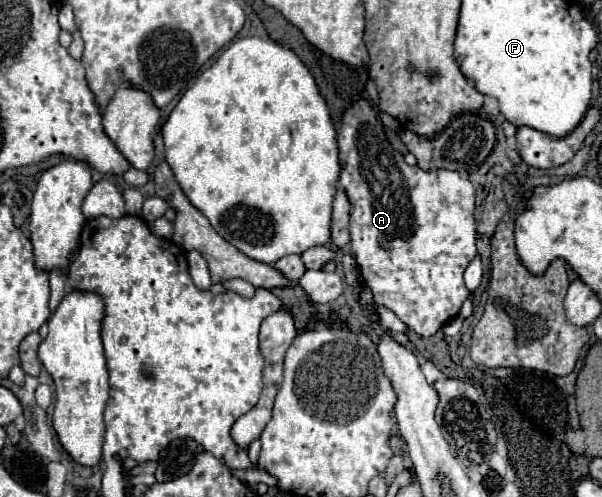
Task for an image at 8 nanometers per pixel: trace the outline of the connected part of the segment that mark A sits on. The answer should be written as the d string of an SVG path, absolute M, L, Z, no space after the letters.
M358 100L354 102L342 116L342 126L338 132L338 146L340 146L340 162L344 164L342 172L340 172L340 184L346 190L346 196L352 204L350 208L350 250L354 252L354 258L360 266L362 276L366 278L368 288L374 294L376 304L386 306L388 310L392 310L402 322L408 324L408 328L412 328L416 334L420 336L432 336L438 328L442 328L448 320L452 320L454 316L458 316L462 302L470 296L470 290L464 286L462 274L466 270L466 266L472 262L472 258L476 256L476 222L474 222L474 186L468 178L464 178L460 172L452 172L452 170L420 170L420 168L410 168L404 162L404 156L400 152L394 152L394 148L390 146L390 142L386 140L384 134L384 126L378 120L376 110L370 106L368 100Z

